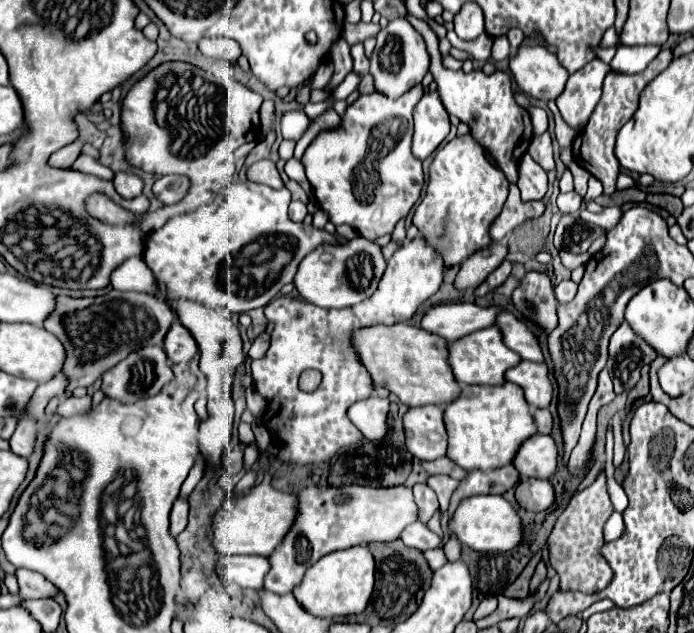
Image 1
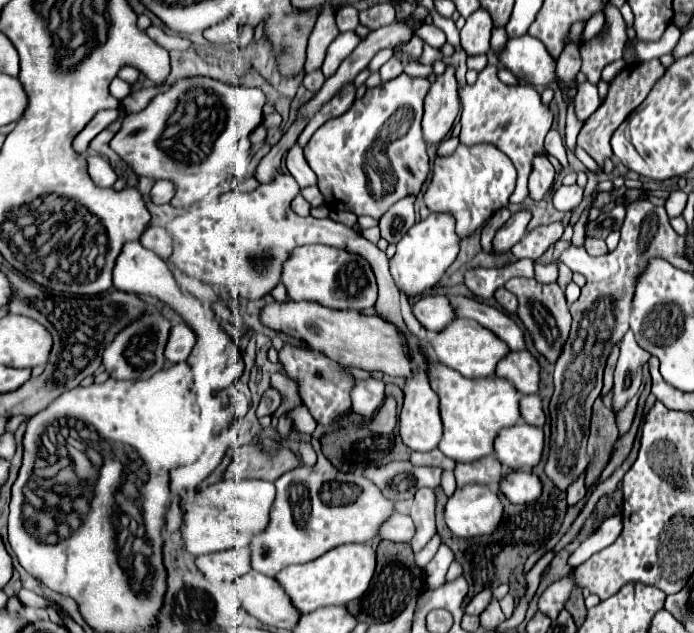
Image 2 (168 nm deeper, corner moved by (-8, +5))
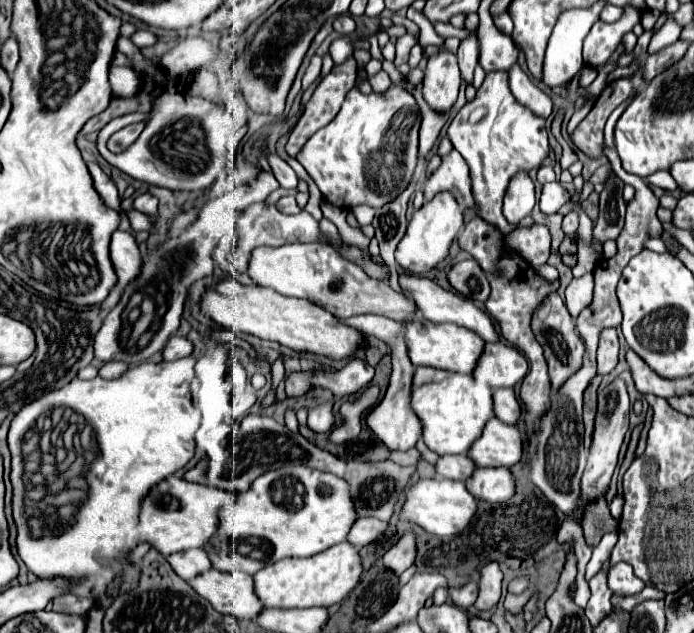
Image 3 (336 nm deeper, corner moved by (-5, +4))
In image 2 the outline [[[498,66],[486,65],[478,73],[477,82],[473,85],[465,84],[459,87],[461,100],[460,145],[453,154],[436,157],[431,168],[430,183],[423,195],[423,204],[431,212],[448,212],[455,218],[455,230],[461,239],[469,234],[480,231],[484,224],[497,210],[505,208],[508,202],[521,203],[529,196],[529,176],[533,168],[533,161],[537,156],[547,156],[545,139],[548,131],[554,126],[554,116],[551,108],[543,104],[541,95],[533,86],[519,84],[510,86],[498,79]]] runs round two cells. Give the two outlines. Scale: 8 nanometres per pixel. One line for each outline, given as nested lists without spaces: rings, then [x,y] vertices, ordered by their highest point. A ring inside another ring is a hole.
[[[488,64],[478,73],[475,84],[459,87],[462,113],[459,118],[460,135],[457,137],[460,145],[471,147],[491,144],[510,158],[516,168],[517,180],[509,202],[519,204],[529,196],[528,184],[533,161],[537,156],[548,155],[545,139],[555,124],[554,116],[551,108],[542,103],[541,95],[533,86],[504,84],[498,79],[498,71],[498,66]]]
[[[491,144],[458,145],[453,154],[436,157],[423,204],[431,212],[448,212],[455,218],[455,230],[461,239],[480,231],[497,210],[505,208],[516,187],[516,168],[510,158]]]

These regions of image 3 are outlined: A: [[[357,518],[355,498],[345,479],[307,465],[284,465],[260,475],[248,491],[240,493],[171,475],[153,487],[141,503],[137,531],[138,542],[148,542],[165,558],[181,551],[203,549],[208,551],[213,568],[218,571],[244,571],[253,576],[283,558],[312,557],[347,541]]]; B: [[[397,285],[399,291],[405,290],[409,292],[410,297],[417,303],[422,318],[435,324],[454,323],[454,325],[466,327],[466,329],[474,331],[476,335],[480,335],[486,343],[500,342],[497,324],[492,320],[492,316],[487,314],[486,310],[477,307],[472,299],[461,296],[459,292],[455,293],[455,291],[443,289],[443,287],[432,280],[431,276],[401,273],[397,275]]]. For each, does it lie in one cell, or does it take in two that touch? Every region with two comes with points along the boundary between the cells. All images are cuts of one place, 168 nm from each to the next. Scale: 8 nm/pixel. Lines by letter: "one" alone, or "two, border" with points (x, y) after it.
A: two, border (239, 493), (234, 501), (230, 502), (219, 512), (218, 529), (202, 548)
B: one

